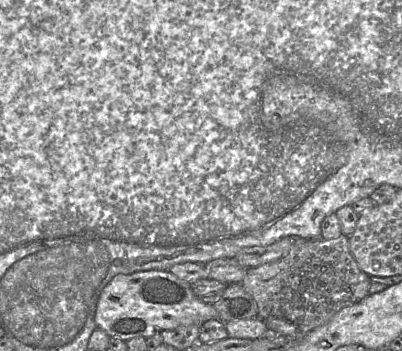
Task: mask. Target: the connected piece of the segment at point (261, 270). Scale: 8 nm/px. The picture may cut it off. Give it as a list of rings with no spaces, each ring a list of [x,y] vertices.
[[[341,234],[334,239],[307,239],[302,244],[295,244],[289,254],[280,260],[248,268],[241,284],[253,296],[259,319],[265,322],[268,318],[281,318],[297,325],[306,334],[326,323],[341,309],[370,295],[371,280],[353,257],[348,237]]]

